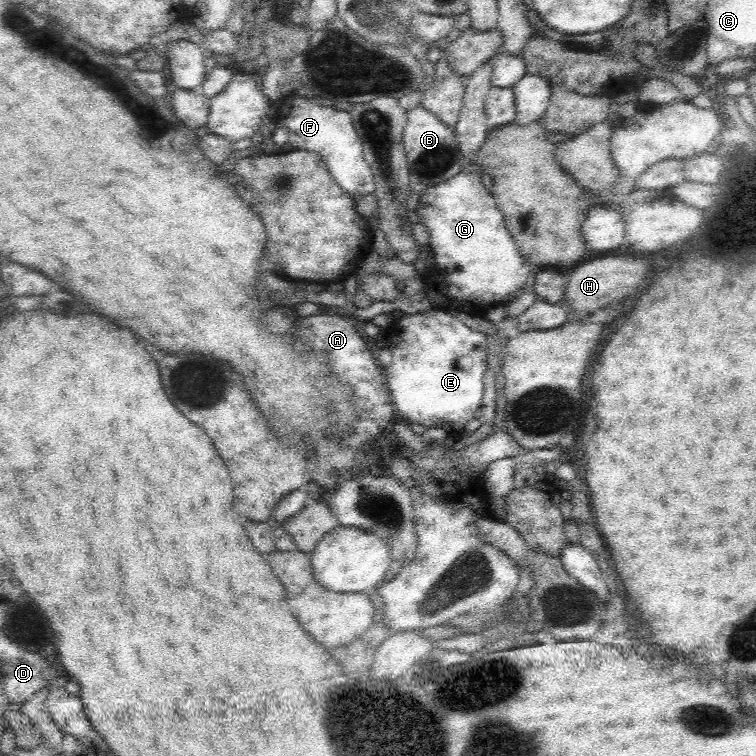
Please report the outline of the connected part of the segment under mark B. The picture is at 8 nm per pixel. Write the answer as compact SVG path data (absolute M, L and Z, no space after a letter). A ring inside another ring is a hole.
M422 106L407 111L403 141L411 180L415 186L435 185L448 180L456 176L466 164L456 140L455 130L451 126L446 126L433 112Z

